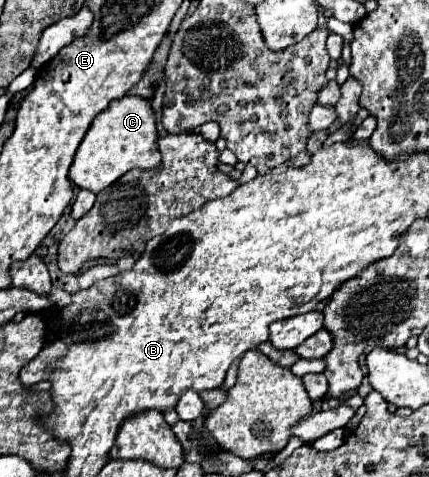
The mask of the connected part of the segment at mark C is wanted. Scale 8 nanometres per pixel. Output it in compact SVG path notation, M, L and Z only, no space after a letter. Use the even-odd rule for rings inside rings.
M126 95L116 99L106 111L102 111L90 125L86 137L82 139L74 163L68 171L68 179L92 193L100 193L124 173L134 167L140 169L154 169L160 163L160 153L156 149L158 133L156 133L156 119L148 99Z

